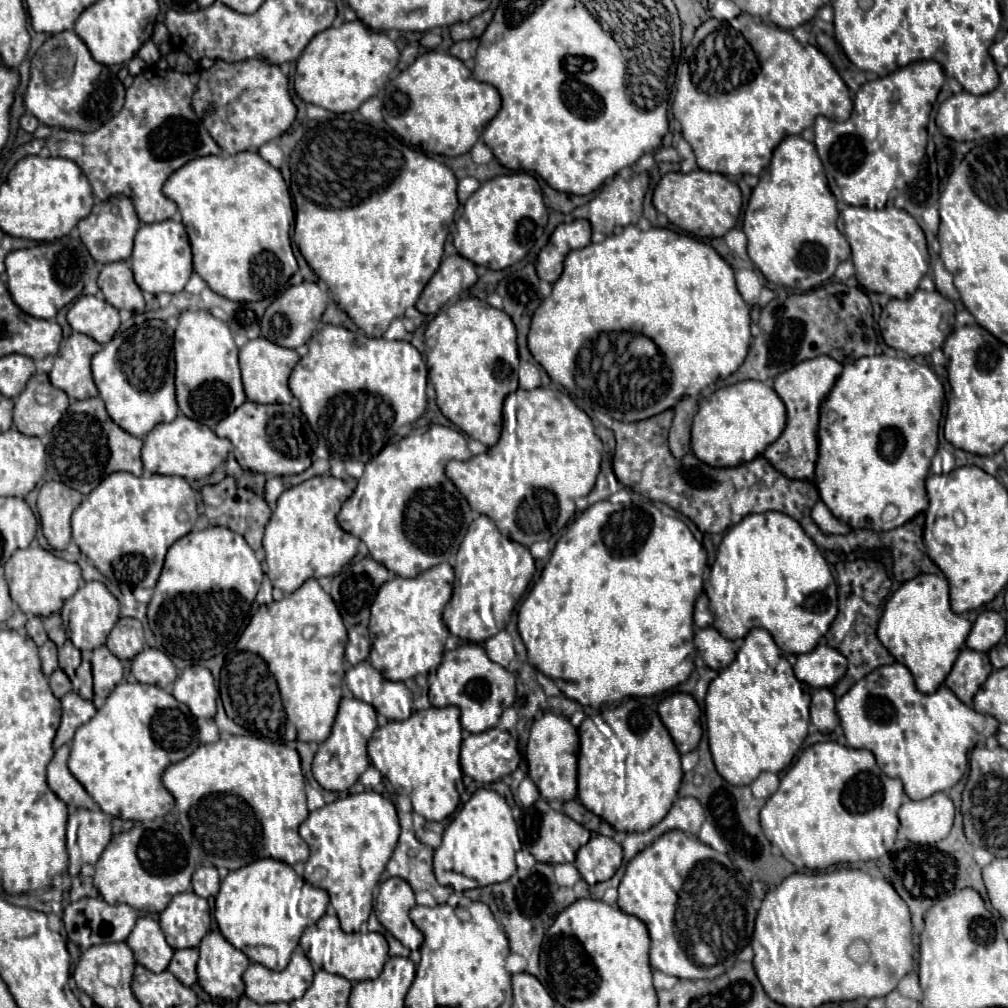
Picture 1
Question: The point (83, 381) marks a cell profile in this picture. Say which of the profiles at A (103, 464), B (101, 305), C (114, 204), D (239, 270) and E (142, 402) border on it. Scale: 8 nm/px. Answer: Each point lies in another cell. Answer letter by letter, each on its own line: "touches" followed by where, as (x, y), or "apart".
A: touches (84, 399)
B: touches (89, 335)
C: apart
D: apart
E: touches (91, 370)

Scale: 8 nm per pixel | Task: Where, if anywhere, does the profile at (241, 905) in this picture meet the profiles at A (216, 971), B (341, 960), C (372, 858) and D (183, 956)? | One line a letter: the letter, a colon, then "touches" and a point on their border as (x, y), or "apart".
A: touches (234, 945)
B: touches (308, 926)
C: touches (317, 887)
D: apart

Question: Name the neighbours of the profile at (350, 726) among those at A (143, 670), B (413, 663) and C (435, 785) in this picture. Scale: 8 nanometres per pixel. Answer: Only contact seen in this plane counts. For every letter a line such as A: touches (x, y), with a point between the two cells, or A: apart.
A: apart
B: apart
C: touches (367, 745)

